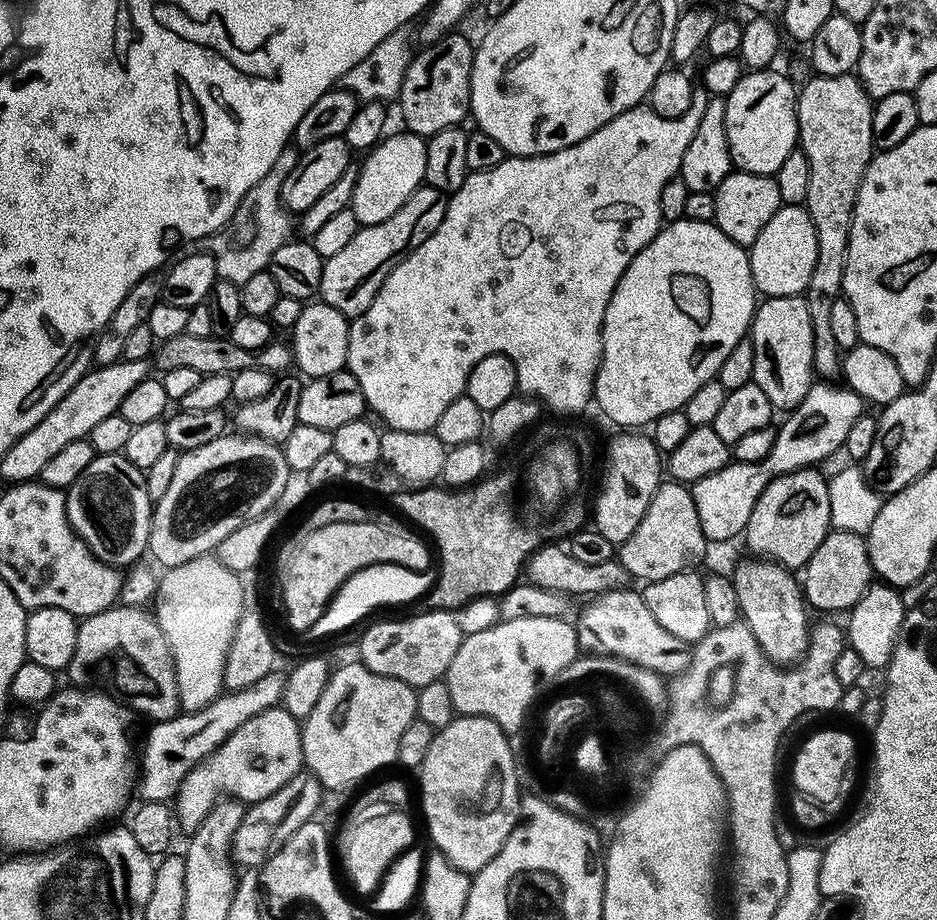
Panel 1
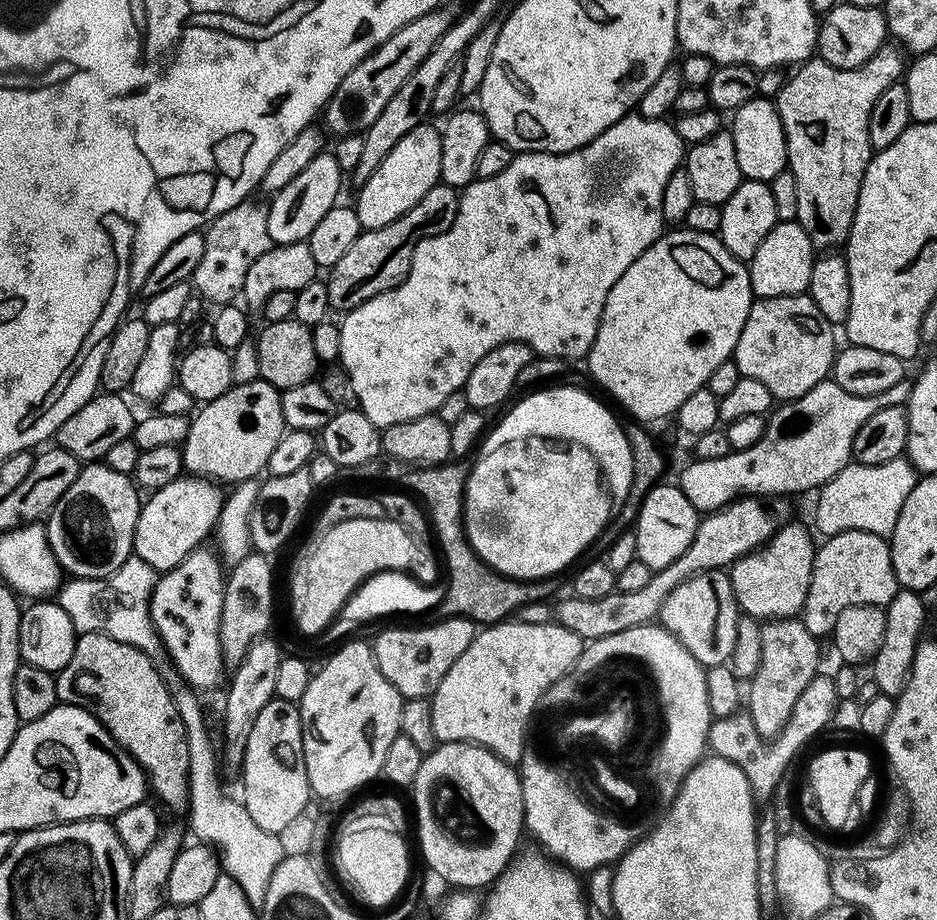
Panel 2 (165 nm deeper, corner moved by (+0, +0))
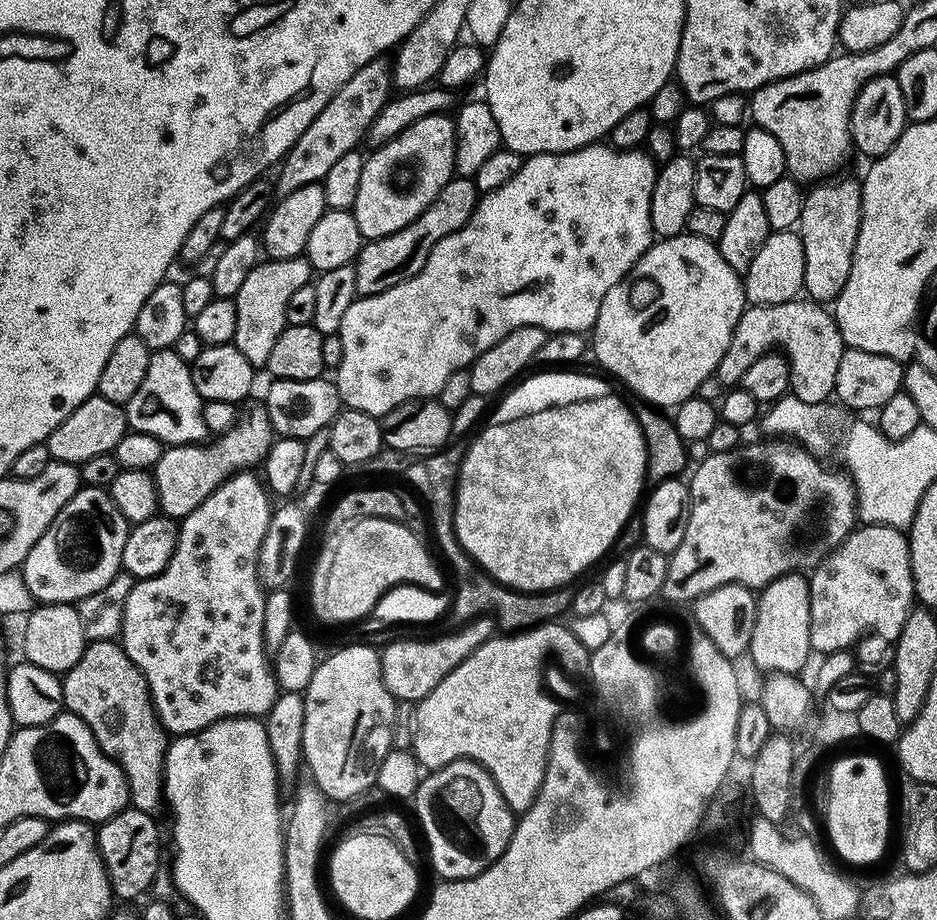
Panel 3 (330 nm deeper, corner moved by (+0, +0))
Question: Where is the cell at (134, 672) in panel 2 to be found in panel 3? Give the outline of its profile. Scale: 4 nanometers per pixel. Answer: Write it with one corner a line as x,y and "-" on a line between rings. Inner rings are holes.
115,639
93,640
74,667
63,673
62,683
64,708
86,722
98,746
128,777
131,807
159,813
164,804
164,751
170,740
156,717
142,670
130,662

